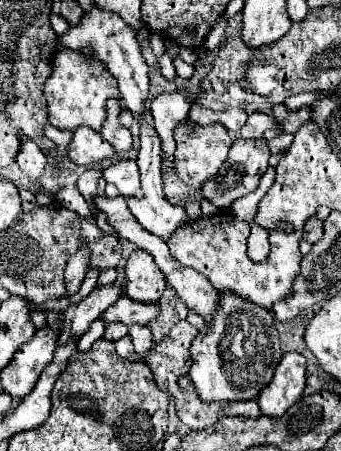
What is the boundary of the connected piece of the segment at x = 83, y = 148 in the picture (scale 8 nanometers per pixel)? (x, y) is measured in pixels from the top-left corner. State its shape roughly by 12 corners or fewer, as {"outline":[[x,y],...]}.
{"outline":[[94,129],[74,131],[66,151],[76,165],[108,161],[112,145]]}

